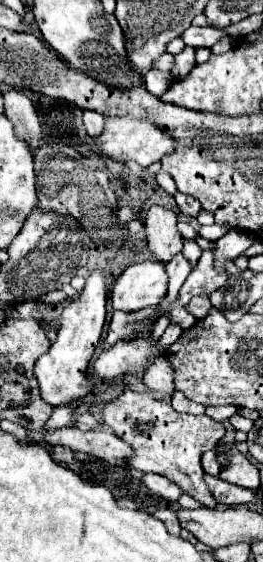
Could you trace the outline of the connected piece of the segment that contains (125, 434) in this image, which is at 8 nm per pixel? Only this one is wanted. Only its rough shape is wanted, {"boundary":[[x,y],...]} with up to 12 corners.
{"boundary":[[126,388],[100,410],[130,470],[216,506],[200,458],[226,434],[206,414]]}

